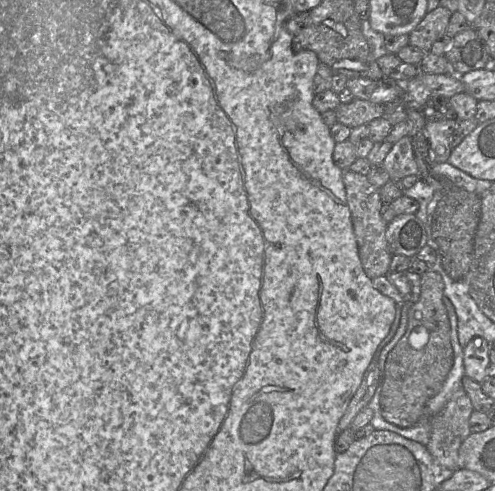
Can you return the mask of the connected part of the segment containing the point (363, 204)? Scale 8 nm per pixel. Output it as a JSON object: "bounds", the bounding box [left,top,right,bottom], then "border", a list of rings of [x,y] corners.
{"bounds":[343,170,392,279],"border":[[[351,170],[343,171],[347,205],[351,213],[351,222],[358,247],[358,255],[363,270],[370,279],[389,273],[392,254],[386,240],[387,223],[381,216],[382,200],[379,188],[371,184],[365,175]]]}

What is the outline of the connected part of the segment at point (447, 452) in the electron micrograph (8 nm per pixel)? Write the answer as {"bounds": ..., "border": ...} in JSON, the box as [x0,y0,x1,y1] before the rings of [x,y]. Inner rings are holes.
{"bounds":[426,388,473,471],"border":[[[460,388],[443,409],[430,418],[431,435],[426,447],[439,464],[453,471],[459,468],[459,448],[471,433],[469,420],[473,411],[468,394],[464,388]]]}

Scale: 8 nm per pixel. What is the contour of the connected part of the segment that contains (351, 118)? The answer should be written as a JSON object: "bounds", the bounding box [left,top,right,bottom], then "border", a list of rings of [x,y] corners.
{"bounds":[335,99,384,128],"border":[[[353,99],[349,103],[339,104],[335,109],[337,122],[355,128],[367,125],[372,120],[380,118],[384,113],[384,105],[370,100]]]}

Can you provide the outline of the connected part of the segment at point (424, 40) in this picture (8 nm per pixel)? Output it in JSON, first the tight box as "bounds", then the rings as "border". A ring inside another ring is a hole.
{"bounds":[409,5,451,52],"border":[[[440,5],[427,12],[422,21],[409,34],[409,44],[424,52],[430,52],[433,43],[446,32],[451,15],[448,9]]]}

